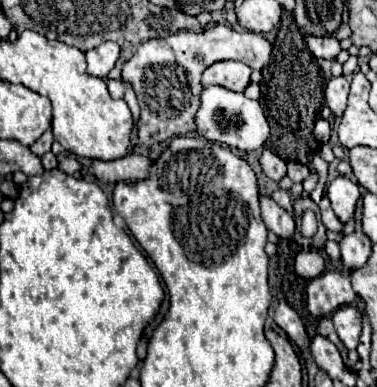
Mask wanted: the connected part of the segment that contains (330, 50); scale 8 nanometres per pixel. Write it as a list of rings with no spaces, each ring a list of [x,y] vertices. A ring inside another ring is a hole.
[[[310,36],[310,38],[306,38],[306,44],[316,58],[326,58],[326,60],[334,60],[338,56],[338,52],[342,50],[340,42],[334,36],[326,36],[326,38]]]

